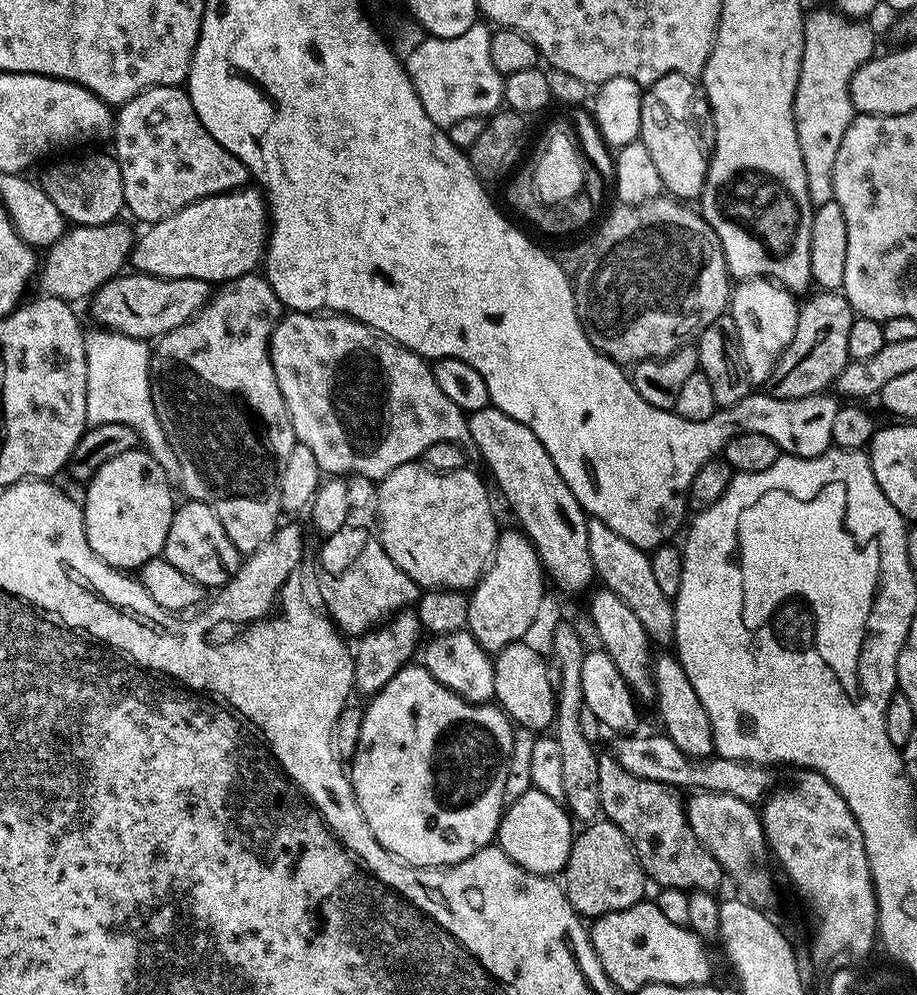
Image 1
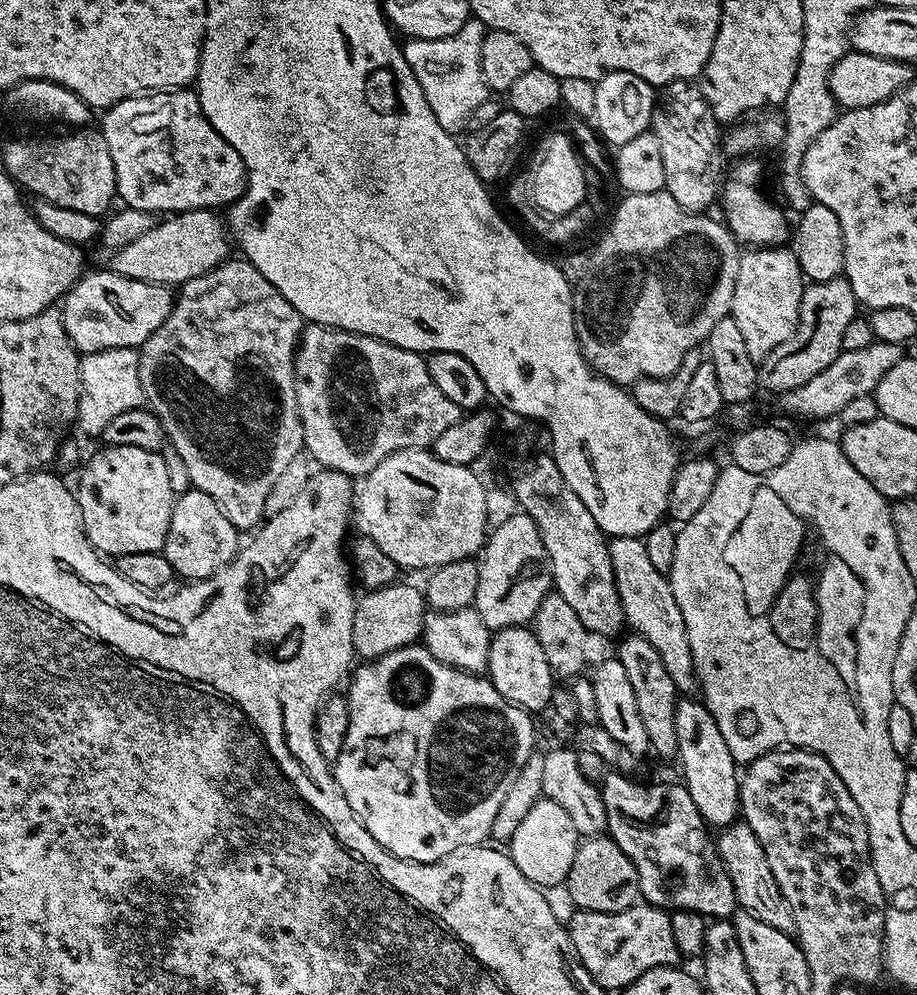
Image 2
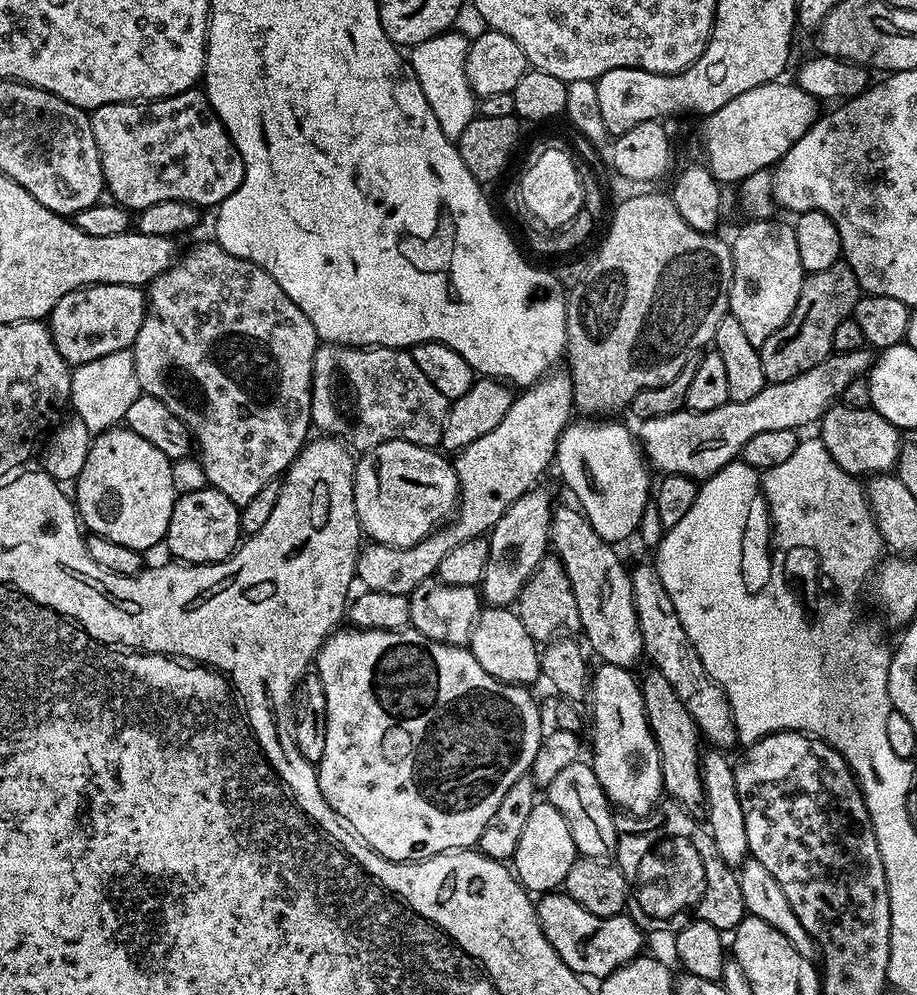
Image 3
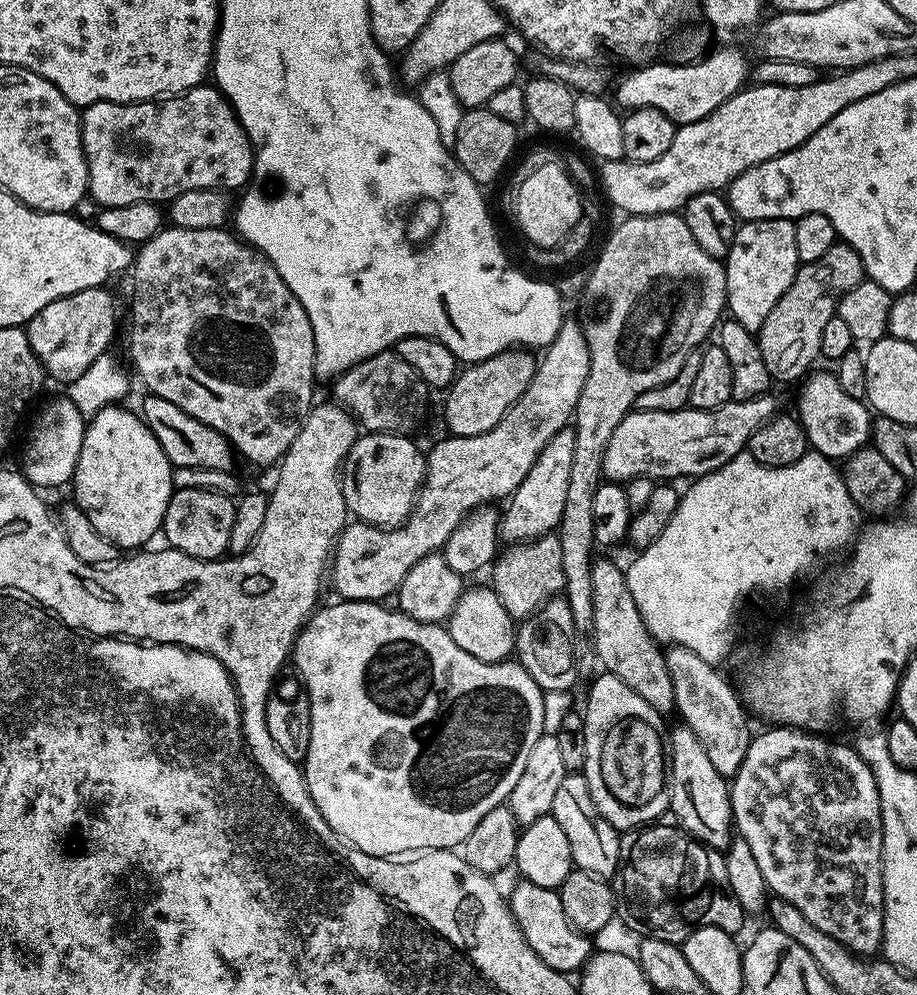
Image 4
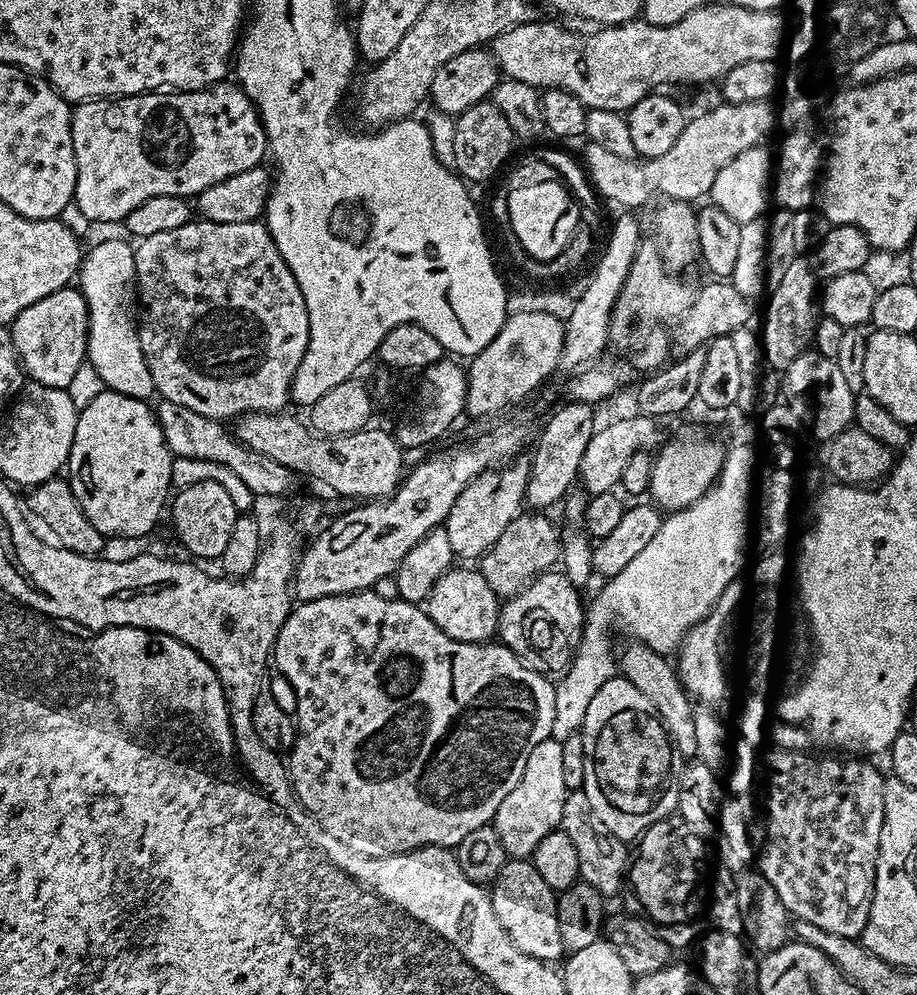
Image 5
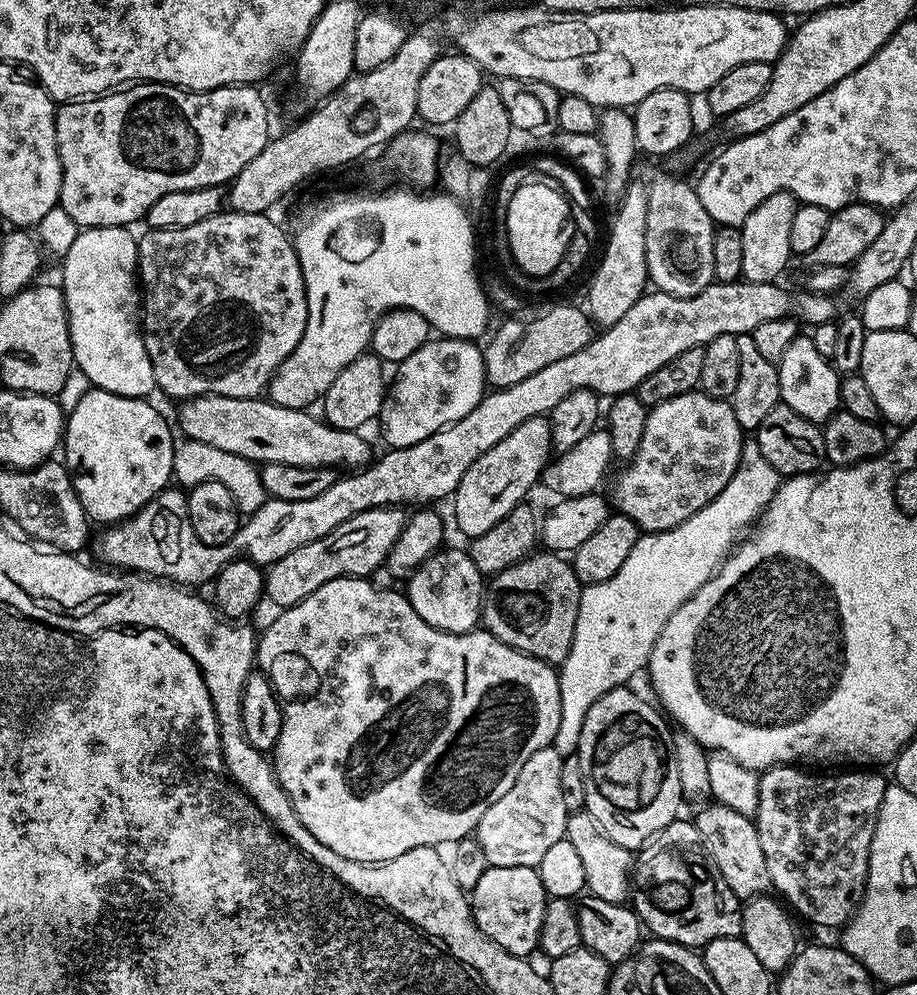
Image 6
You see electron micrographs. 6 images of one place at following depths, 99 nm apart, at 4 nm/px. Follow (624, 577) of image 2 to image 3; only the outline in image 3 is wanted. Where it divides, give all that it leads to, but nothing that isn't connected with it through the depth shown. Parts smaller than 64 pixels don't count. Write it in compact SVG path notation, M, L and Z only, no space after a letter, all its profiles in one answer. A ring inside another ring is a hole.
M651 563L640 564L630 572L632 593L634 594L634 610L638 614L638 626L642 630L644 656L652 659L651 667L666 677L666 682L674 686L674 694L682 701L682 706L690 710L690 718L694 718L696 729L701 737L708 740L713 749L729 750L737 747L736 727L730 710L730 702L723 688L715 684L706 674L706 666L702 666L702 658L694 650L678 614L674 610L674 602L670 602L670 594L658 578L655 567Z

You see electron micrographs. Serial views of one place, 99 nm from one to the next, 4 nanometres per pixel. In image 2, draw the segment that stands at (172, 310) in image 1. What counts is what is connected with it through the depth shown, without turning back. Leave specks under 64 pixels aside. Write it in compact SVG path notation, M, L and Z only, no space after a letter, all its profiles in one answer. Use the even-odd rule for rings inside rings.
M105 270L105 272L85 271L77 280L74 287L65 292L62 297L62 305L59 309L60 317L64 323L66 334L70 342L81 354L89 352L101 352L102 350L114 350L115 348L139 349L141 344L166 322L174 303L174 292L167 284L155 284L154 282L142 282L134 278L126 278L122 274Z

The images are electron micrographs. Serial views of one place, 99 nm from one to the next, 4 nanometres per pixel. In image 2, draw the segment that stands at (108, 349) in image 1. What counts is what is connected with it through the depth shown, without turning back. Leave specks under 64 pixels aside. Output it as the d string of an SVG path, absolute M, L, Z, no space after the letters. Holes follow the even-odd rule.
M134 348L89 352L80 357L80 401L76 424L88 436L99 437L115 415L145 403L140 385L140 353Z

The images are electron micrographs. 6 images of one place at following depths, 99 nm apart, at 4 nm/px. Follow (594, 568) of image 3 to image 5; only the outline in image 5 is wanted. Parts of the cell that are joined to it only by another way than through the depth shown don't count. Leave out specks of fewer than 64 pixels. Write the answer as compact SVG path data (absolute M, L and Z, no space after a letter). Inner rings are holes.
M628 642L624 649L618 652L618 672L625 680L634 686L654 706L654 710L660 715L660 721L664 729L668 731L668 738L672 741L675 751L680 752L684 758L696 756L696 743L694 742L694 711L693 701L685 692L683 685L678 679L678 674L670 663L667 655L650 650L650 646L639 642Z

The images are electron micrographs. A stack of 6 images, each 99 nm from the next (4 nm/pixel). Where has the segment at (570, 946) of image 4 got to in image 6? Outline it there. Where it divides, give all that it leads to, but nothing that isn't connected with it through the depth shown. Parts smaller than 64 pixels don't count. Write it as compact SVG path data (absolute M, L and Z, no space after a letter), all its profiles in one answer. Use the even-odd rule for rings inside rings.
M490 866L470 894L472 917L478 930L502 946L502 950L525 958L539 949L542 918L549 899L539 871L530 866Z

